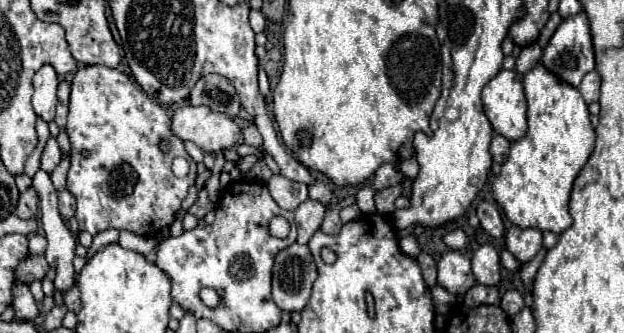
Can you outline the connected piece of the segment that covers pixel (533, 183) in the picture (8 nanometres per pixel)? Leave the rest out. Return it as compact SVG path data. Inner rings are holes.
M537 64L523 76L523 88L527 96L527 134L515 142L511 142L511 150L507 162L501 166L501 172L493 178L491 190L495 202L507 216L509 222L521 228L539 228L561 234L571 226L569 214L569 196L577 174L583 170L595 148L595 130L589 120L589 110L579 90L567 82L561 82L555 74L551 74L543 64Z

